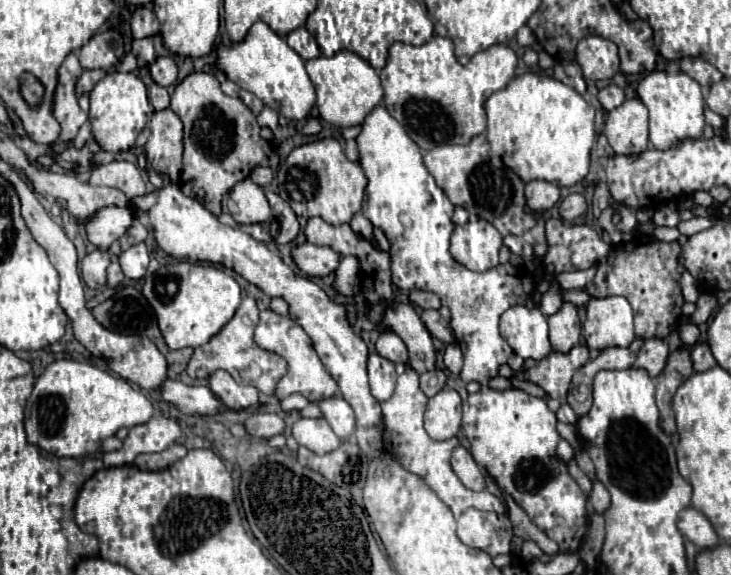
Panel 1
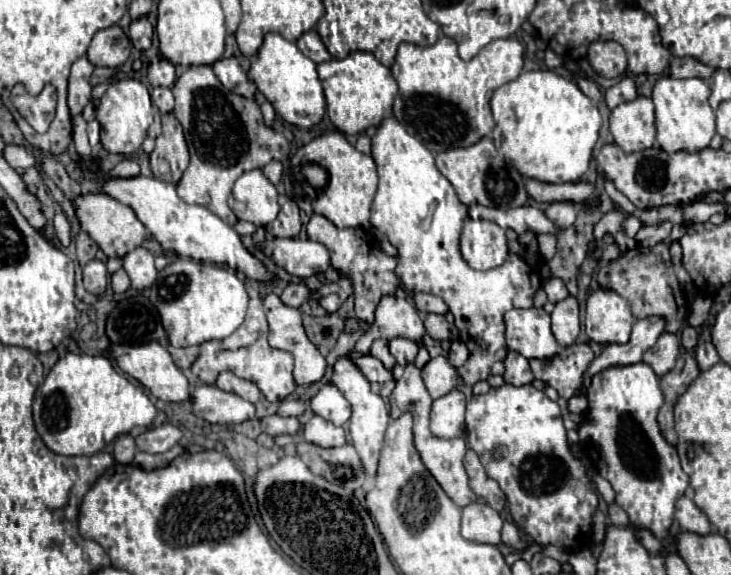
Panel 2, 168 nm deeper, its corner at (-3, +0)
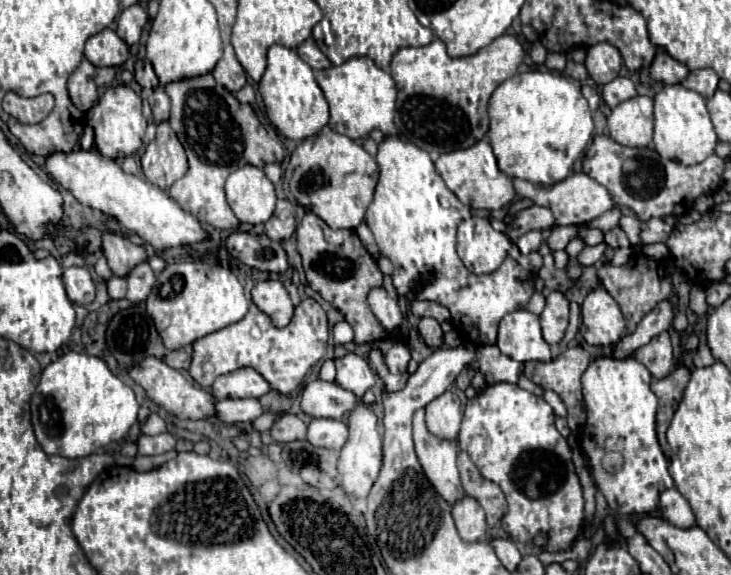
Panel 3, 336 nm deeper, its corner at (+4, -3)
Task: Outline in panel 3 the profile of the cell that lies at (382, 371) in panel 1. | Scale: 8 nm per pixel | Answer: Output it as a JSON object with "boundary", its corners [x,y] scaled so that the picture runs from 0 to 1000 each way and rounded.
{"boundary":[[[473,616],[460,623],[460,668],[471,678],[484,682],[490,692],[512,671],[512,650],[503,630],[490,616]]]}

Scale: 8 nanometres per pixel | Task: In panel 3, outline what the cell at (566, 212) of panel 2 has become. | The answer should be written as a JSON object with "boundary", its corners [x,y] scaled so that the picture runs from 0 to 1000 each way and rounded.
{"boundary":[[[725,358],[725,362],[703,372],[700,386],[695,390],[692,407],[700,421],[706,421],[714,407],[720,407],[725,400],[744,400],[744,397],[752,397],[755,390],[758,390],[758,376],[755,376],[752,362]]]}

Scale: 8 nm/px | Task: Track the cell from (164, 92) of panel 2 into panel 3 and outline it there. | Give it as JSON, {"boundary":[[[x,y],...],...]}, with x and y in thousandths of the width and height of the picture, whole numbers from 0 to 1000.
{"boundary":[[[213,153],[202,167],[202,177],[205,177],[205,188],[208,188],[213,216],[230,209],[230,202],[233,202],[233,170],[230,170],[230,163],[222,153]]]}

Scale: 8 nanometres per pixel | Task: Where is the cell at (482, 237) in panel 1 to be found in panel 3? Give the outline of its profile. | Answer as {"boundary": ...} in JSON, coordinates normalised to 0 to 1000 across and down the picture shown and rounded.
{"boundary":[[[646,376],[627,393],[627,445],[648,477],[668,477],[695,445],[700,421],[689,403],[670,393],[668,379]]]}

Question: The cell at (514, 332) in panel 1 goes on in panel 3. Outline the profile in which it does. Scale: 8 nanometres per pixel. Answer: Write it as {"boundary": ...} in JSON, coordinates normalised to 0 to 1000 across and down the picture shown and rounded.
{"boundary":[[[706,539],[687,553],[681,570],[681,605],[709,630],[755,626],[755,609],[741,588],[739,557],[722,539]]]}

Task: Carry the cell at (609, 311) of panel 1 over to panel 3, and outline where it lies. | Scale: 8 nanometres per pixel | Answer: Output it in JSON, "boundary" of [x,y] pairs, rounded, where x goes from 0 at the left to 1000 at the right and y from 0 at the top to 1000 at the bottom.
{"boundary":[[[813,501],[796,525],[793,577],[804,598],[834,602],[854,584],[854,550],[829,501]]]}

